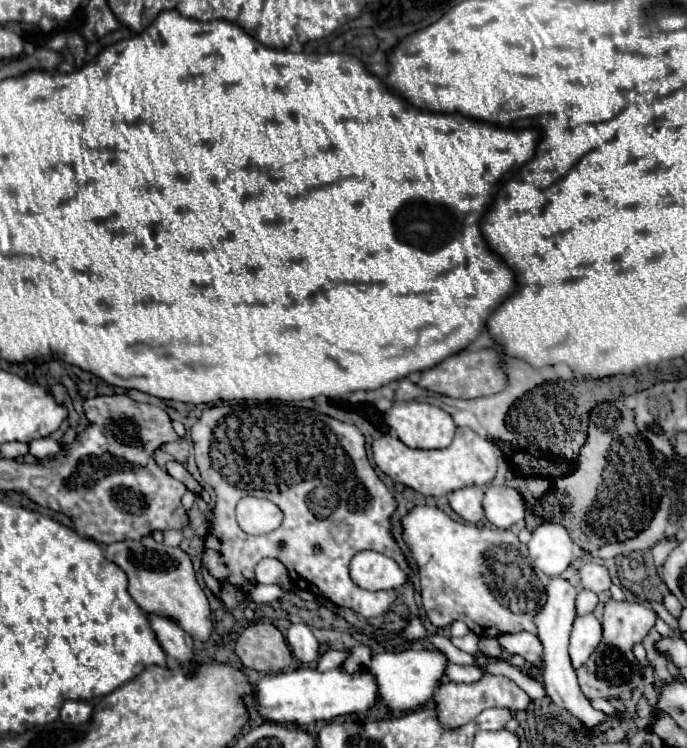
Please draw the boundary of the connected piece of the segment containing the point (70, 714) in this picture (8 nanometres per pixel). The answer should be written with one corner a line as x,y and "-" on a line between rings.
65,701
61,707
61,721
69,725
87,723
91,717
91,705
87,701

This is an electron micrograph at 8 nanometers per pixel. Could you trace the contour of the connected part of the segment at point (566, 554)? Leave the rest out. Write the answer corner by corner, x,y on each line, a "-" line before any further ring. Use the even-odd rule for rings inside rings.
543,523
533,531
533,539
527,543
527,547
531,561
539,571
543,571
549,577
557,577
571,569
568,577
565,576
563,579
567,579
577,591
581,590
580,583
578,585
574,582
580,581
580,564
569,565
569,563
585,563
588,552
571,541
565,527
555,523

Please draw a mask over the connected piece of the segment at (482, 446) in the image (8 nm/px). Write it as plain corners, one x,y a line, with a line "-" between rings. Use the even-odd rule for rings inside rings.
459,427
453,443
439,451
411,449
397,437
383,435
381,439
373,441
373,459
377,467
393,481
407,485
425,497
443,497
461,487
487,485
497,473
497,455
493,441
481,437
469,427

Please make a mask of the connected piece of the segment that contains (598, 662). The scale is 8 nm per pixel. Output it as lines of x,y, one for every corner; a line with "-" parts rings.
613,597
605,603
603,613
603,639
597,651
577,669
579,687
585,697
605,697
605,699
621,699
629,701
633,687
641,679
639,661
633,655
633,645
643,641
643,637
653,629
657,621
657,613
647,607
647,603
637,601
615,601

